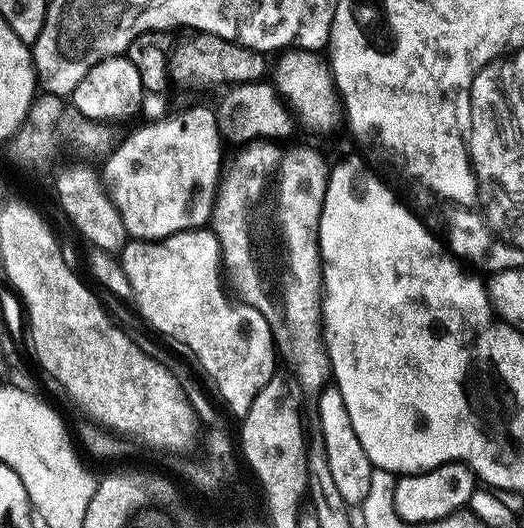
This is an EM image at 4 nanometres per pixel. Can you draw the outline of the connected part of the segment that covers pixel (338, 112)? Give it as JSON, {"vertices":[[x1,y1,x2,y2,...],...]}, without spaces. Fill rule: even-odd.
{"vertices":[[287,49,277,55,278,63,272,66,272,85,282,101,290,107,299,127,307,126,318,134,328,134,340,126,344,111,330,74,330,63,321,53,312,50]]}

